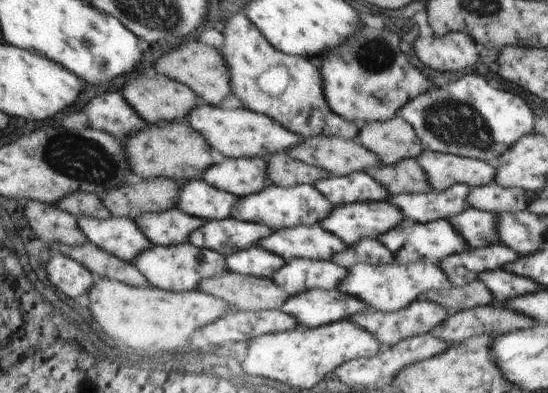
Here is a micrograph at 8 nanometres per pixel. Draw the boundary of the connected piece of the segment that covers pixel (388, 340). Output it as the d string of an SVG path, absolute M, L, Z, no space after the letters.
M420 297L416 301L412 301L410 307L400 309L396 313L382 312L369 307L363 314L356 314L349 320L377 336L380 344L387 348L398 346L400 342L406 342L408 338L415 338L416 335L435 332L447 321L448 314L447 308L442 307L439 303Z

